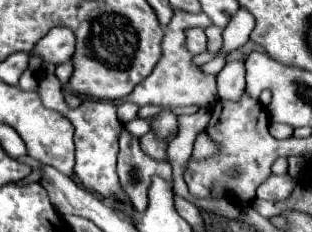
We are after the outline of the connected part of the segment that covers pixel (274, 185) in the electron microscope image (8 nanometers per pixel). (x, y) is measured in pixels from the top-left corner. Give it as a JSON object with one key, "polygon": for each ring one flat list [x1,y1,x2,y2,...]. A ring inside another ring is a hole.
{"polygon":[[271,176,257,188,257,198,259,200,285,200,295,186,295,180,291,176]]}

